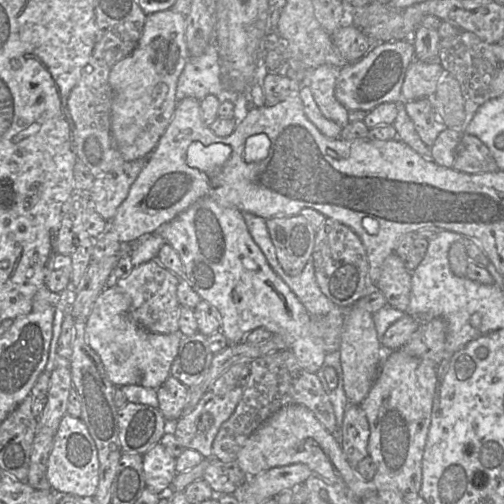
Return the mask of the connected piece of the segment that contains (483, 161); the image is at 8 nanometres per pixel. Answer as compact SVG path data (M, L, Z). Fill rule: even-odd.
M463 134L452 168L468 174L499 171L488 147L479 138L467 134Z

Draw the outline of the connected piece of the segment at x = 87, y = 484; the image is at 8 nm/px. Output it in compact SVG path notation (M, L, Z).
M68 414L61 420L48 459L47 479L53 491L81 497L95 495L99 484L98 451L83 420Z

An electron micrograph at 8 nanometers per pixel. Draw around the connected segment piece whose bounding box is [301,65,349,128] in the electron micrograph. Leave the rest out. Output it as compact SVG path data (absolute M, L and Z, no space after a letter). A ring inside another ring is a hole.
M323 65L312 68L301 84L311 90L323 116L343 128L349 124L349 111L339 103L335 95L338 76L339 68Z

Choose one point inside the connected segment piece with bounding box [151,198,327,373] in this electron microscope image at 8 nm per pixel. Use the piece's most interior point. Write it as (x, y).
(222, 263)

